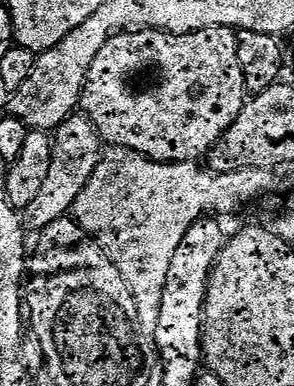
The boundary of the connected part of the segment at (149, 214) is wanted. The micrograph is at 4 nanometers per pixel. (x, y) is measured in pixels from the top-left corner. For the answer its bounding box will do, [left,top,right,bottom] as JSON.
[75,146,219,366]

